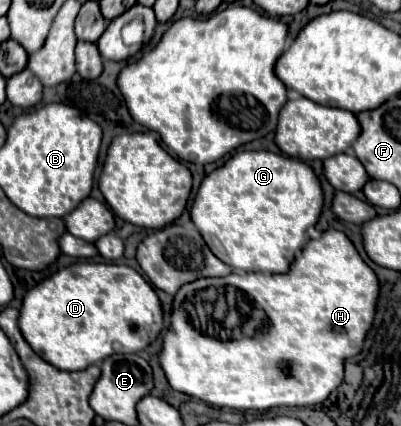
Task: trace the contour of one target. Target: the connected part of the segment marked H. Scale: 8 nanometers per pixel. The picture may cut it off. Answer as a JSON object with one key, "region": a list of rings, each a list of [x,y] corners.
{"region":[[[328,230],[318,240],[310,240],[306,248],[302,250],[302,256],[298,256],[286,274],[230,274],[226,278],[202,278],[196,282],[190,282],[178,290],[174,296],[174,314],[172,314],[172,326],[164,334],[164,348],[160,352],[160,364],[166,372],[166,378],[170,386],[178,392],[184,392],[192,398],[198,398],[206,404],[220,406],[220,408],[232,408],[232,410],[268,410],[276,406],[314,406],[324,402],[340,384],[344,382],[344,362],[356,354],[362,352],[364,338],[370,332],[376,316],[376,306],[380,298],[380,280],[374,274],[374,270],[364,262],[352,240],[340,232],[340,230]]]}

